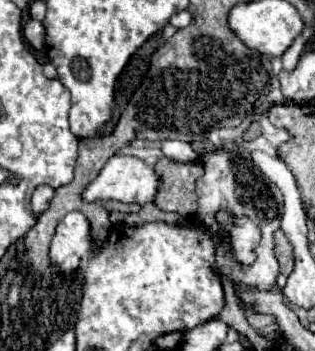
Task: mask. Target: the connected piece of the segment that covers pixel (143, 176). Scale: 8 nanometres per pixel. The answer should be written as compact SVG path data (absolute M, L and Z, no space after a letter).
M113 155L107 161L107 165L101 169L101 173L95 177L95 181L87 185L87 189L83 191L83 199L85 201L97 201L97 199L99 201L107 201L107 199L115 199L115 201L123 201L123 203L145 205L149 201L155 201L155 193L159 193L159 185L161 185L159 175L145 161L141 161L137 157Z

